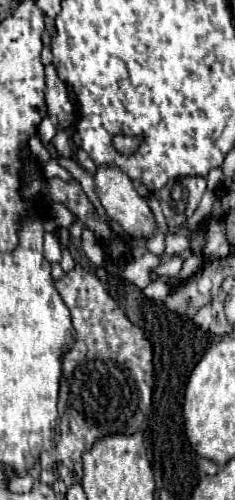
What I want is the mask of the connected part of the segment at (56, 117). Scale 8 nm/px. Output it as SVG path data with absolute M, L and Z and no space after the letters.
M53 65L45 67L45 99L47 99L47 115L39 125L39 137L43 145L49 145L51 139L59 129L69 129L77 121L77 105L71 99L71 93L59 75L55 73Z

